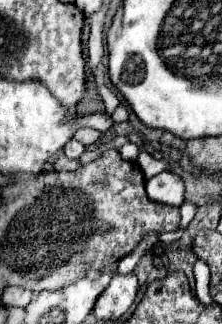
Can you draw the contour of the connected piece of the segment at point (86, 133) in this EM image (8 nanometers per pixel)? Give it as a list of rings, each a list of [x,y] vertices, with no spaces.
[[[83,127],[76,132],[74,138],[85,146],[89,146],[92,143],[96,142],[101,137],[101,135],[102,133],[98,130]]]

